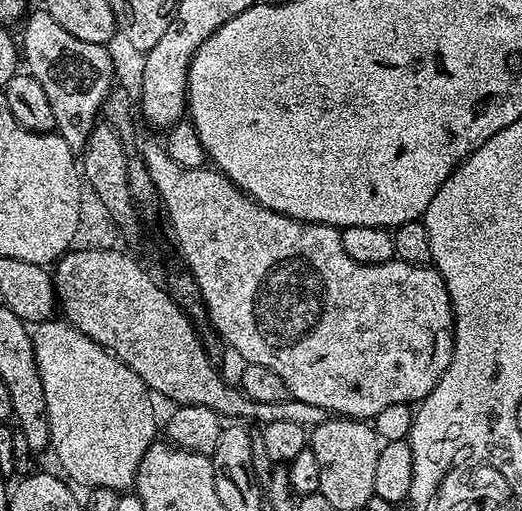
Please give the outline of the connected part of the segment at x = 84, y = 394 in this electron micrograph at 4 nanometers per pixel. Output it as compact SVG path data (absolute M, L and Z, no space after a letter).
M62 319L42 320L41 323L34 325L31 341L35 347L35 357L39 360L41 386L45 386L45 410L49 418L49 434L51 435L49 448L50 451L55 451L55 456L59 459L60 466L63 467L64 473L62 472L62 475L72 485L84 484L84 489L87 490L99 487L109 487L116 490L130 489L134 485L135 475L141 466L141 458L145 458L145 450L149 450L149 446L156 443L157 440L157 436L155 436L155 408L151 405L153 396L147 385L141 382L141 378L137 378L137 374L133 374L133 370L129 370L129 366L125 366L111 352L106 352L100 344L93 342L93 338L81 334L73 325Z

